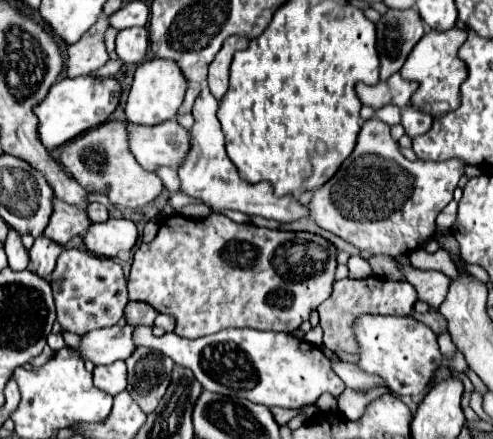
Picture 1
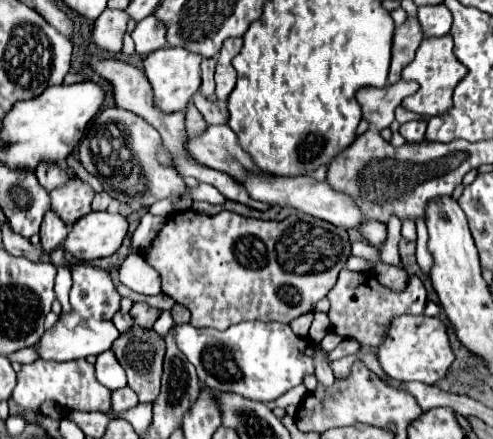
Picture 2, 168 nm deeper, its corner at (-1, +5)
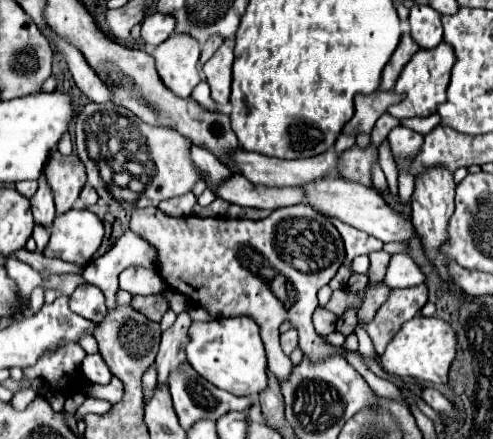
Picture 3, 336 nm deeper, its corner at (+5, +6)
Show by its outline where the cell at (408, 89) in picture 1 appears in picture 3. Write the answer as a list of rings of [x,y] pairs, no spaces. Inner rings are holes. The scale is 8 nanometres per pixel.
[[[375,91],[369,95],[357,93],[355,95],[355,115],[353,119],[343,127],[343,133],[369,133],[375,125],[375,121],[395,103],[403,99],[401,93],[393,91]]]

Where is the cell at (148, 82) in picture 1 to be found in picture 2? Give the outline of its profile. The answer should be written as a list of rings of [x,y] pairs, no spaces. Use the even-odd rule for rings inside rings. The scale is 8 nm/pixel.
[[[165,46],[159,48],[155,52],[151,52],[145,58],[145,74],[153,86],[153,96],[155,96],[155,104],[165,110],[165,112],[177,112],[177,110],[185,110],[187,104],[191,102],[191,96],[199,90],[201,86],[201,56],[199,54],[191,54],[189,50],[183,48],[173,48],[173,46]]]

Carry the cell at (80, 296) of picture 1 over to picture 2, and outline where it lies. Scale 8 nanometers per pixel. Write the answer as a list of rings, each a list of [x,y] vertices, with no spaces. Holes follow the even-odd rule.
[[[83,262],[75,264],[71,306],[81,318],[111,320],[113,314],[119,310],[119,302],[121,296],[115,290],[115,284],[107,270]]]

